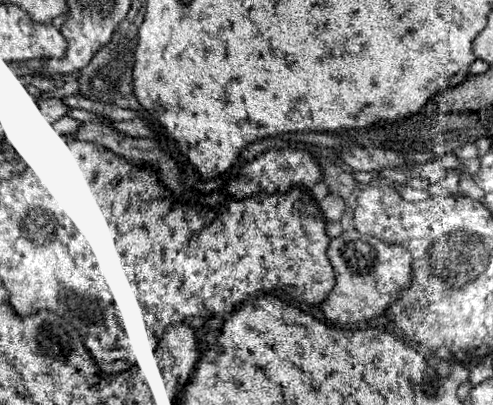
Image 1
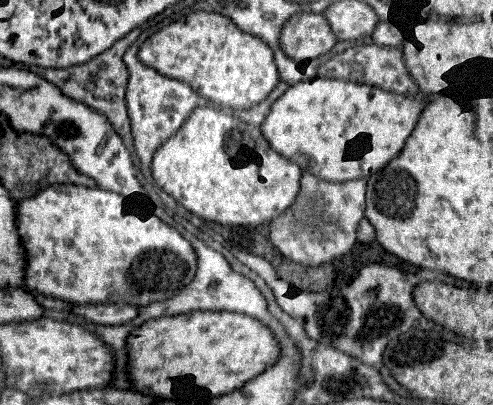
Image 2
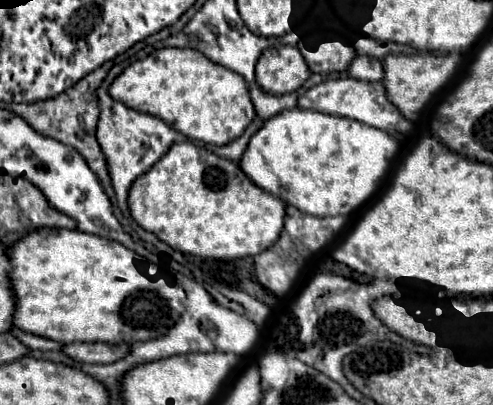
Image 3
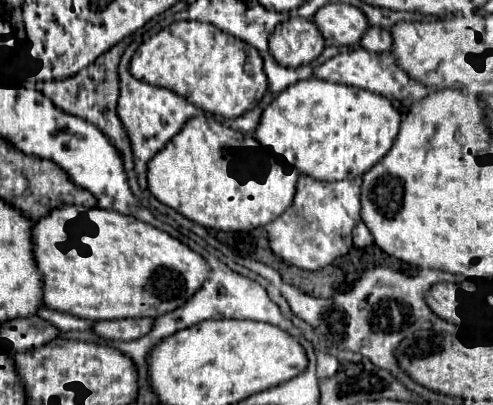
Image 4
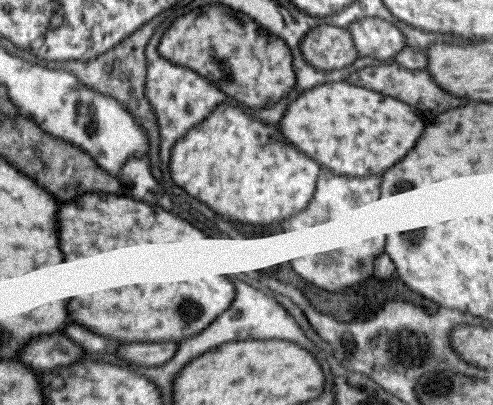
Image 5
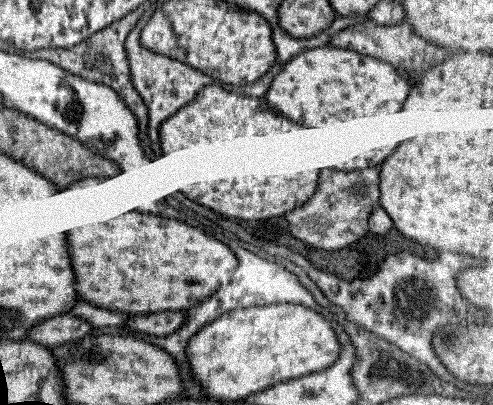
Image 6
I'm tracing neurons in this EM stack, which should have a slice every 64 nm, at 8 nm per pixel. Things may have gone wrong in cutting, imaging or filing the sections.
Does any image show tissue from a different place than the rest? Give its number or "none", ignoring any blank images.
1

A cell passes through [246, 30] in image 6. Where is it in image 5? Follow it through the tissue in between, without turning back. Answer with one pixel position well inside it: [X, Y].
[240, 58]

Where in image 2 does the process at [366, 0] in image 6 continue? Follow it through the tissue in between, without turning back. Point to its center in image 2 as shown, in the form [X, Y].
[351, 19]

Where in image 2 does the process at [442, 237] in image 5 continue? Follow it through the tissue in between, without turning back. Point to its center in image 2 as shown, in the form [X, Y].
[489, 215]

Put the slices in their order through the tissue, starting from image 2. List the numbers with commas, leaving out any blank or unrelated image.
2, 3, 4, 5, 6

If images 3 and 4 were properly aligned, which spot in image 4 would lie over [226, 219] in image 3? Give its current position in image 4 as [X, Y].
[239, 192]

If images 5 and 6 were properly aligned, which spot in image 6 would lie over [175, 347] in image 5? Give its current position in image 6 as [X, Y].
[175, 316]

